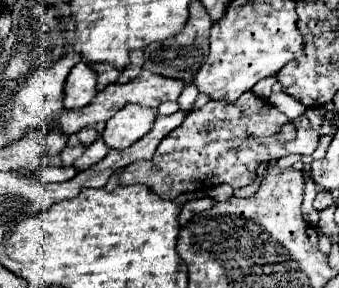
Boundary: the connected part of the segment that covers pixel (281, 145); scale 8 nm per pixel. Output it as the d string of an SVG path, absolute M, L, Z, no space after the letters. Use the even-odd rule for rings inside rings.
M246 92L234 104L208 102L204 108L192 110L184 122L160 142L150 162L134 162L122 170L120 186L144 184L162 200L174 200L184 192L206 190L218 184L242 188L250 184L252 174L262 164L270 164L288 154L312 154L318 146L318 138L320 134L310 128L304 114L290 120L268 100ZM290 122L296 126L296 138L288 142L274 140L274 134Z

